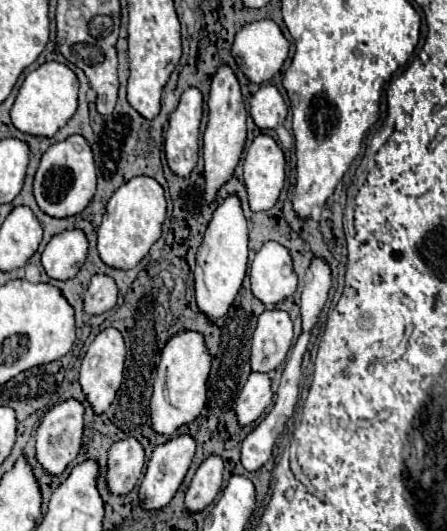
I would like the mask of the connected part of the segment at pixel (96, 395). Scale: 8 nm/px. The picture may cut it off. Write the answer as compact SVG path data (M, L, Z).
M107 327L89 345L83 361L81 361L81 371L79 371L79 383L83 387L83 393L87 395L87 401L95 409L95 413L103 413L109 409L109 405L115 399L115 393L123 381L123 363L125 363L125 341L123 335L115 327Z

